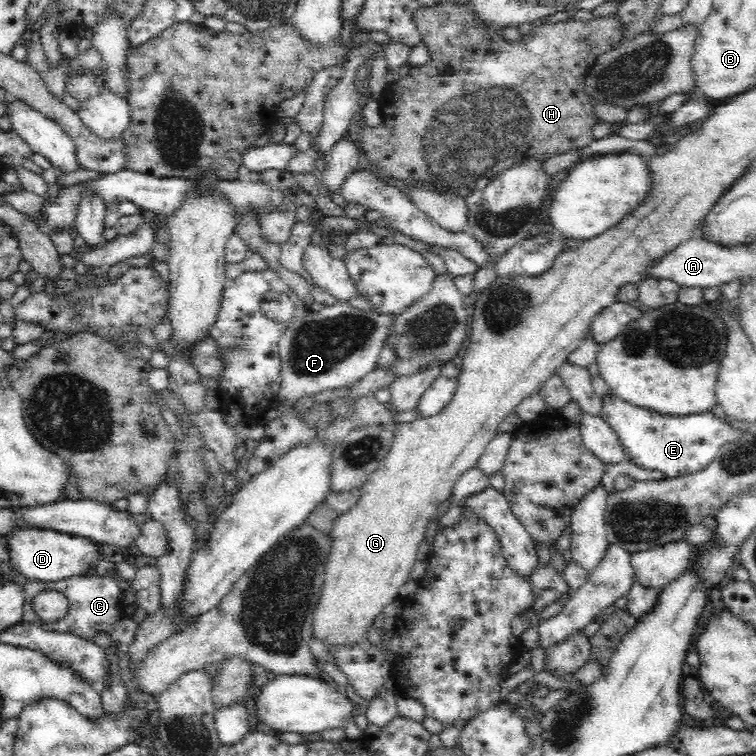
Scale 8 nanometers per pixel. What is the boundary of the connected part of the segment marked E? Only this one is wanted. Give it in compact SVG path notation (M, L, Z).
M610 392L602 398L603 412L600 417L618 434L620 442L626 447L635 465L660 470L667 475L667 479L704 470L714 461L724 445L737 441L744 433L743 430L734 428L729 418L722 420L711 411L686 416L668 416L638 409L614 398Z

